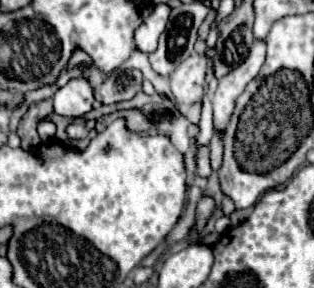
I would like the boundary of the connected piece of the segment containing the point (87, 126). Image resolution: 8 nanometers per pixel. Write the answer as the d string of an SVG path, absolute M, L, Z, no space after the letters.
M73 122L67 132L69 132L69 138L85 138L87 132L91 130L91 122Z

